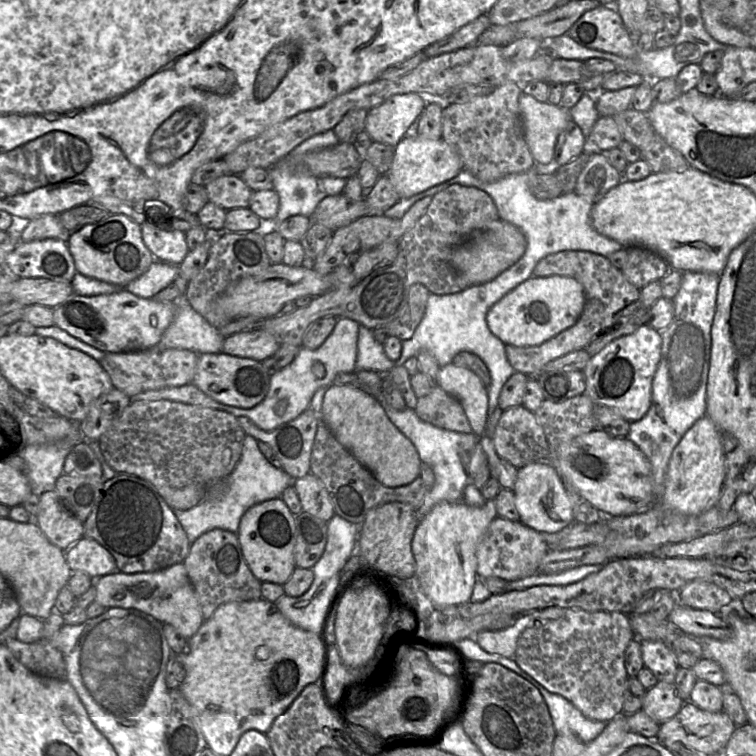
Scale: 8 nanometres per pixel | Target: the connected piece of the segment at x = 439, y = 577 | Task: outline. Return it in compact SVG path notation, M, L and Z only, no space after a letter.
M487 500L481 507L469 506L463 501L456 503L440 502L436 504L416 527L411 549L416 562L415 578L421 593L432 606L454 606L471 602L471 596L477 573L477 546L490 523L497 517L495 500Z

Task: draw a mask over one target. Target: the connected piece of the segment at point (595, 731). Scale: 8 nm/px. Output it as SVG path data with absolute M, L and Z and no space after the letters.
M540 685L539 691L548 706L557 735L574 734L584 744L588 744L605 729L606 722L585 717L564 697L549 692L542 685Z

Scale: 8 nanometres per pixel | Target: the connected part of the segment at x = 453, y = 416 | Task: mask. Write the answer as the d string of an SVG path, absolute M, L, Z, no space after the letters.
M437 385L434 386L427 395L417 399L417 406L414 411L422 421L427 422L435 427L458 433L473 432L459 400L448 394Z

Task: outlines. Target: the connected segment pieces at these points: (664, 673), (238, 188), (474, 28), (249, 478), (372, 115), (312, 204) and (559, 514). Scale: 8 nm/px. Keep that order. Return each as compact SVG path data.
M658 640L640 641L645 668L651 670L659 681L675 683L679 666L670 645Z
M223 175L204 186L208 201L225 210L249 207L253 191L242 180L240 175Z
M486 14L481 15L476 20L464 25L450 36L429 45L423 53L427 58L452 52L477 42L484 31L491 26Z
M245 436L240 460L227 477L226 488L220 497L206 497L191 509L174 510L190 544L203 533L212 529L223 529L237 533L240 519L250 507L280 498L286 488L293 487L295 479L283 469L274 468L259 451L257 442L253 437Z
M419 93L393 95L368 110L365 129L372 141L396 146L411 133L425 107Z
M333 129L316 134L294 148L288 155L269 168L273 189L279 195L279 209L274 222L281 222L294 215L311 217L317 205L327 196L341 194L347 179L337 177L316 177L310 175L302 166L302 159L308 152L332 147L339 143Z
M537 461L517 469L513 493L522 524L539 533L557 533L574 522L570 493L557 469L549 461Z

